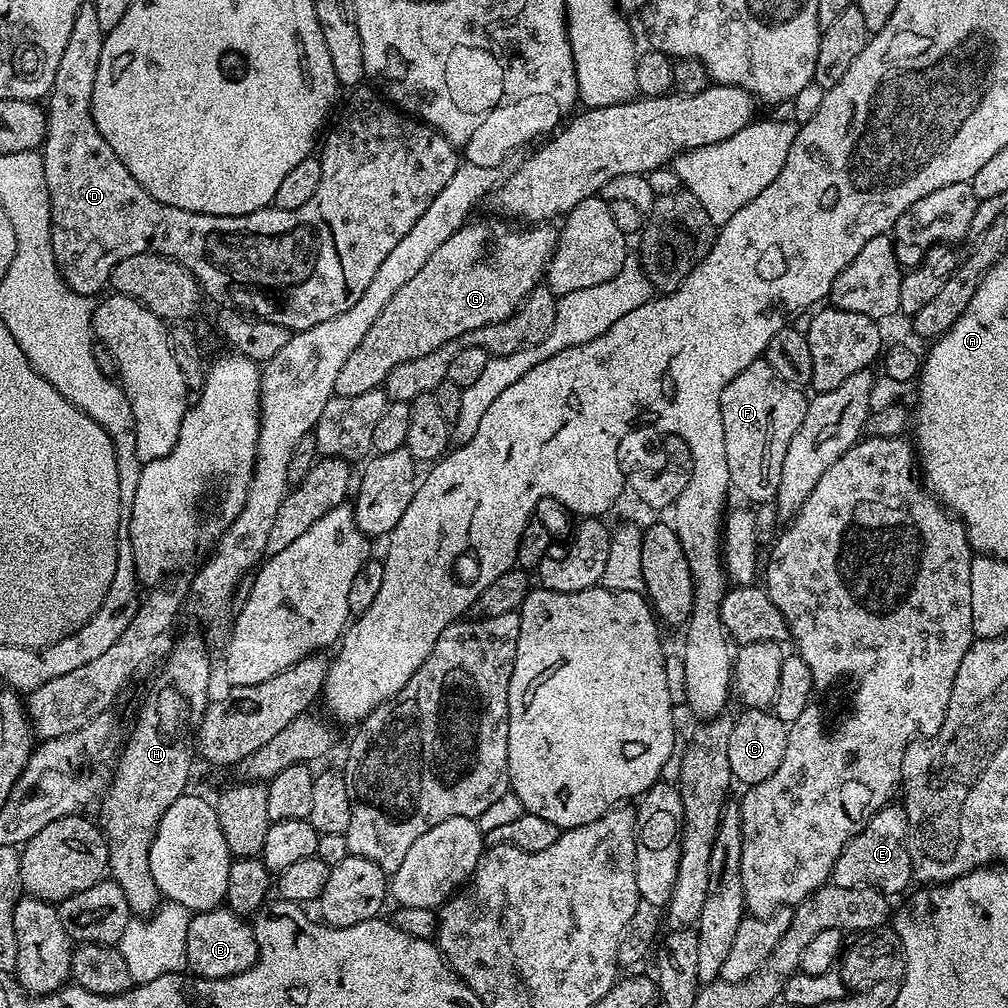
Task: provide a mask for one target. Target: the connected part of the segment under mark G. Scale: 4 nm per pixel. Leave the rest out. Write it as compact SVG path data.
M473 219L464 223L458 231L450 234L450 238L446 238L446 242L442 242L442 246L438 246L438 250L434 250L434 254L430 254L426 266L422 266L422 270L418 270L418 274L414 274L414 278L410 278L410 282L406 282L406 286L402 286L402 290L398 290L398 294L394 294L390 302L386 302L386 310L378 314L378 322L370 326L358 350L354 350L350 358L346 358L342 370L338 370L335 395L366 394L380 388L390 370L394 370L396 366L402 366L404 362L410 362L414 358L422 358L438 350L446 342L460 340L467 332L475 334L503 325L528 299L528 295L541 287L548 264L556 252L557 229L552 229L553 225L548 222L540 222L535 226L517 226L507 219L499 219Z

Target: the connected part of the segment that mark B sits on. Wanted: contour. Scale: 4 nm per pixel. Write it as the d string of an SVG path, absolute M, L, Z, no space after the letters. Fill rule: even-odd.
M226 906L197 911L190 922L190 930L186 930L187 971L203 980L221 980L253 968L260 951L253 925L248 923L245 917Z

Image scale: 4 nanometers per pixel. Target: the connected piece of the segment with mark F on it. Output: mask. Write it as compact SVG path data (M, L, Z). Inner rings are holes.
M762 358L742 370L722 390L720 412L723 415L726 450L722 457L729 466L731 487L756 504L771 505L778 494L786 446L798 434L808 409L805 393L790 382L778 378Z

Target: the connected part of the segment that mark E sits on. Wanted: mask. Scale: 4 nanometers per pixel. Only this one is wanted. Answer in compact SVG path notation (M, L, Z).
M890 802L873 814L870 822L866 822L863 830L848 841L842 854L838 854L830 880L843 888L876 888L885 894L900 892L908 883L913 883L908 853L908 819L903 806Z

